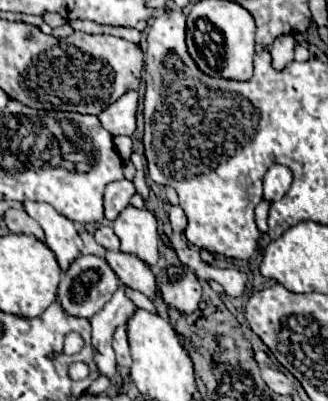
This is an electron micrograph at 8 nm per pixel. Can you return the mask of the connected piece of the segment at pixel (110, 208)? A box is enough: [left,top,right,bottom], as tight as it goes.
[104,179,134,221]

